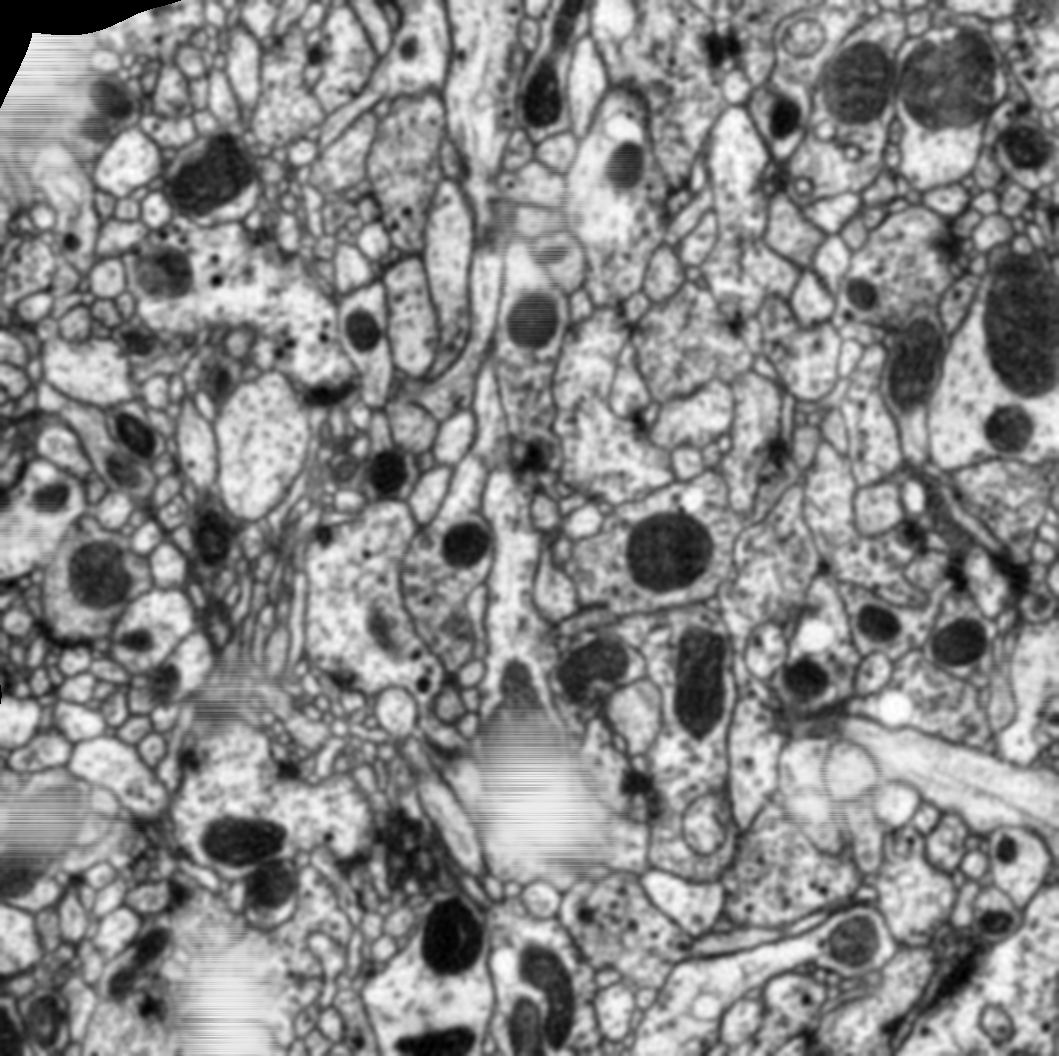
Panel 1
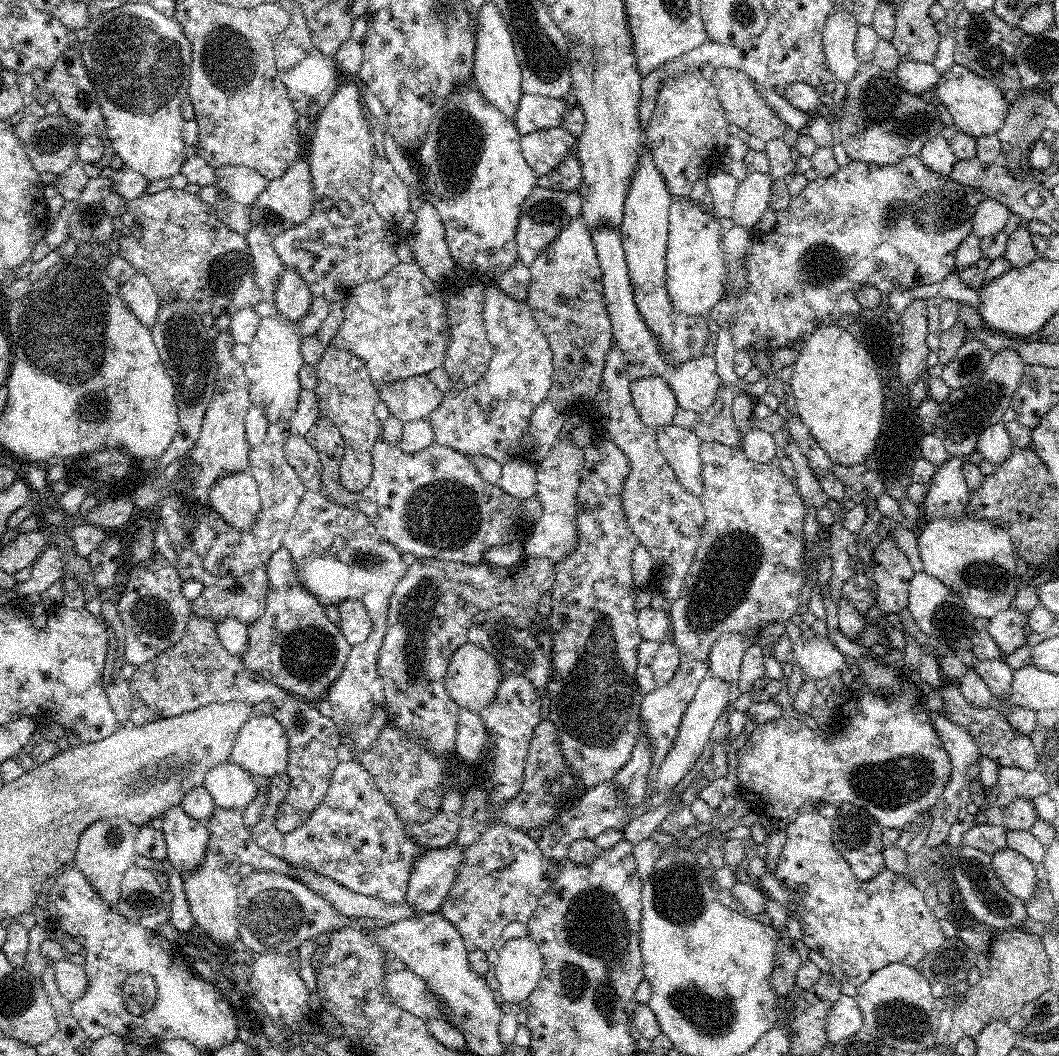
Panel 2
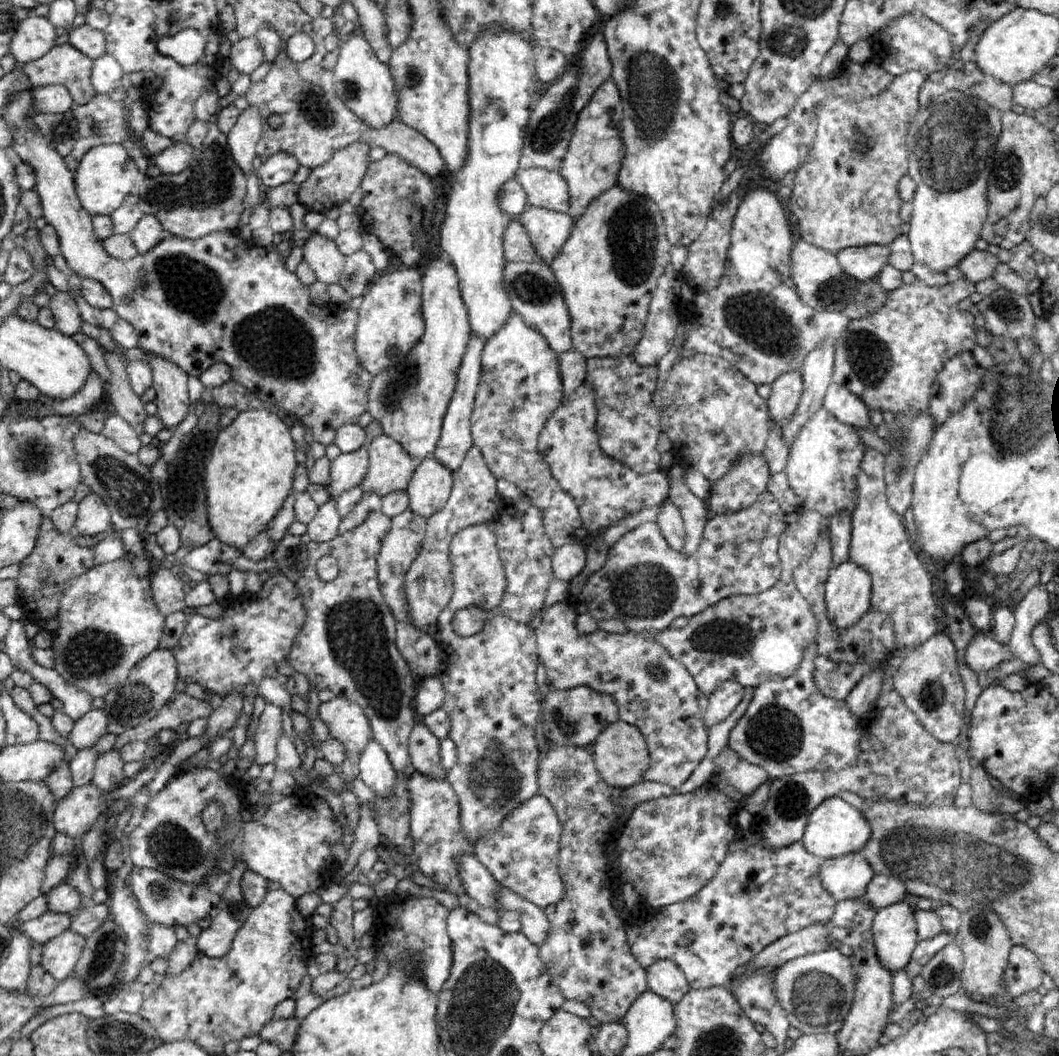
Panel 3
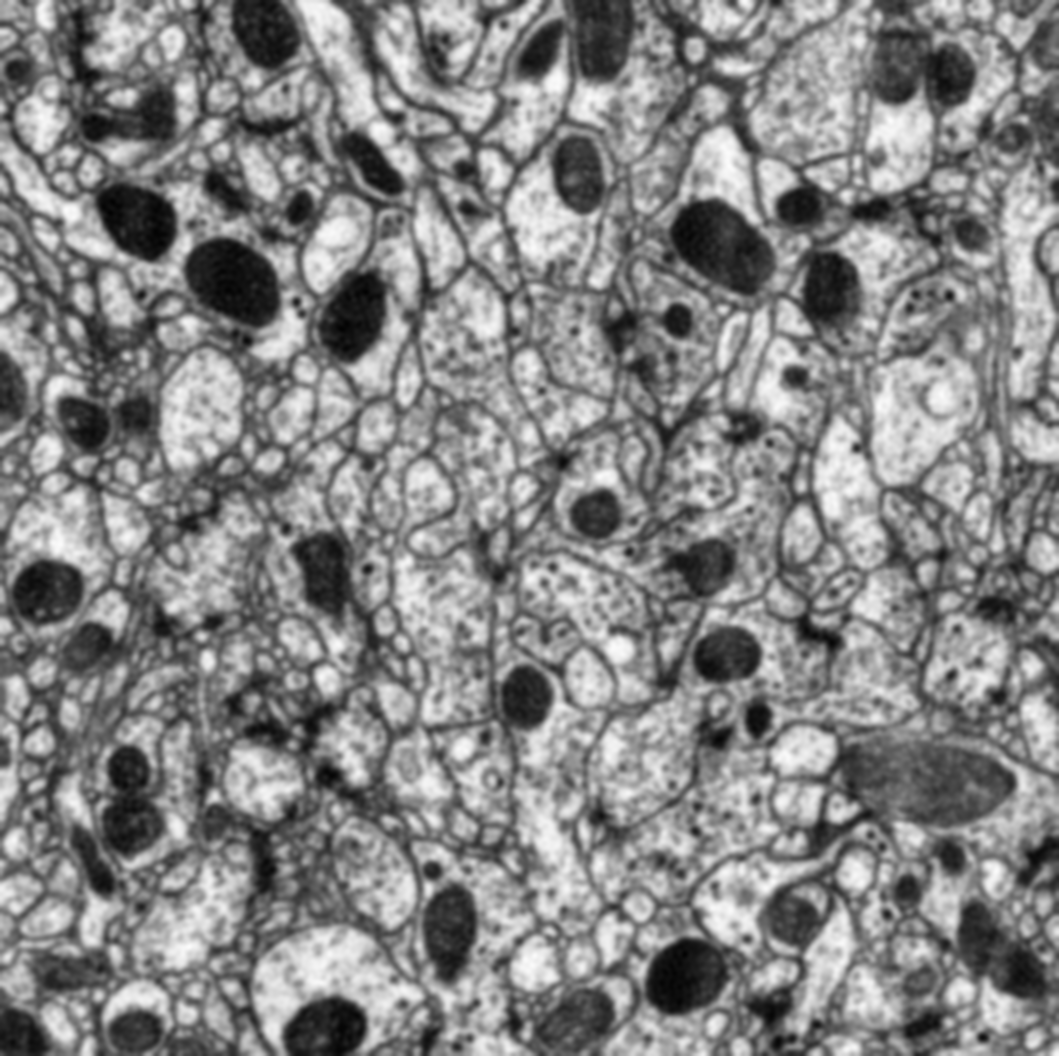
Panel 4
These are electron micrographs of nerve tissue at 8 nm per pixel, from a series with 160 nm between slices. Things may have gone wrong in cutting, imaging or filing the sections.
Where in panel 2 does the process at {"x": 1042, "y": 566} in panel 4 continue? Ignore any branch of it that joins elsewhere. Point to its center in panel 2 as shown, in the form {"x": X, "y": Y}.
{"x": 22, "y": 552}

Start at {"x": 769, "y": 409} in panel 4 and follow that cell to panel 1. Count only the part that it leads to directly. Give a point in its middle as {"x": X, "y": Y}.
{"x": 807, "y": 359}

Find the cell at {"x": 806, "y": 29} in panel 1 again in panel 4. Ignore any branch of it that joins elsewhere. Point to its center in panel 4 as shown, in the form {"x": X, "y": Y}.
{"x": 809, "y": 112}

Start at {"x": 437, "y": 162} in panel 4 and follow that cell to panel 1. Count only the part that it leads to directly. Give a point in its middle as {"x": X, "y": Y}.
{"x": 535, "y": 223}

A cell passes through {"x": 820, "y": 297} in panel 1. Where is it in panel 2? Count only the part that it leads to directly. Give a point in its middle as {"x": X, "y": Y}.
{"x": 292, "y": 297}

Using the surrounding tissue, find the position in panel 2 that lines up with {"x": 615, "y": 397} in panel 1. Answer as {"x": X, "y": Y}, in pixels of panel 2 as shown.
{"x": 488, "y": 358}

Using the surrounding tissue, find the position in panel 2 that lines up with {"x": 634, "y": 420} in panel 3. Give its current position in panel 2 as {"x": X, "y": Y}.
{"x": 451, "y": 344}

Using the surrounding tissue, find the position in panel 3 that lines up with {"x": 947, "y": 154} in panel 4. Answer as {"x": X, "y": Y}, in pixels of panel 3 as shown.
{"x": 1001, "y": 240}

